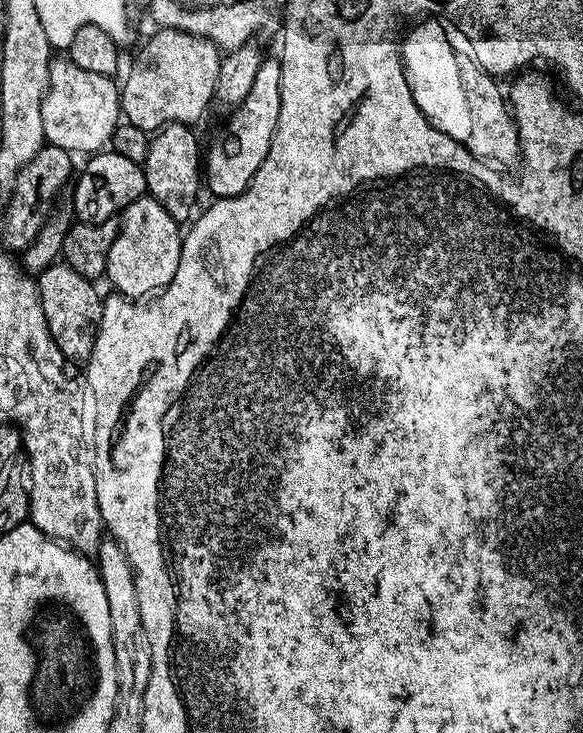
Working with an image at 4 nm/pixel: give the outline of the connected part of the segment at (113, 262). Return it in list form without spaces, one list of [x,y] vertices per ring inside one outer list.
[[[139,196],[119,213],[114,246],[110,246],[110,254],[106,258],[106,280],[116,287],[113,289],[119,295],[127,296],[133,302],[143,301],[172,281],[174,270],[178,270],[181,247],[182,228],[178,221],[170,218],[170,214],[166,214],[152,196]]]

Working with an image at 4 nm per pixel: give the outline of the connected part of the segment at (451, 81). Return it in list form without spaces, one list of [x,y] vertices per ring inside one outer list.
[[[426,18],[413,26],[416,27],[400,44],[411,96],[435,129],[441,130],[455,141],[467,143],[471,131],[471,115],[462,89],[459,55],[456,56],[444,30],[445,25],[439,19]]]

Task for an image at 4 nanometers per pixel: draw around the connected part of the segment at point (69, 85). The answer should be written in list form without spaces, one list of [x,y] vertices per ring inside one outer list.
[[[67,58],[53,59],[50,66],[48,89],[42,102],[42,130],[47,143],[58,146],[69,154],[77,154],[76,152],[95,154],[111,145],[112,135],[121,120],[120,88],[113,77],[94,74],[90,70],[82,70],[82,66],[74,66],[74,62]]]

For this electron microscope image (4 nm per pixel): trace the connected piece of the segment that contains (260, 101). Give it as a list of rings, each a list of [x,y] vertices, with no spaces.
[[[261,59],[258,78],[250,86],[250,94],[240,103],[240,107],[231,113],[228,125],[224,128],[220,140],[207,145],[206,155],[202,160],[202,176],[206,188],[216,198],[227,198],[242,194],[250,186],[254,174],[260,172],[262,158],[270,150],[270,142],[278,126],[280,102],[280,61],[279,59]]]

